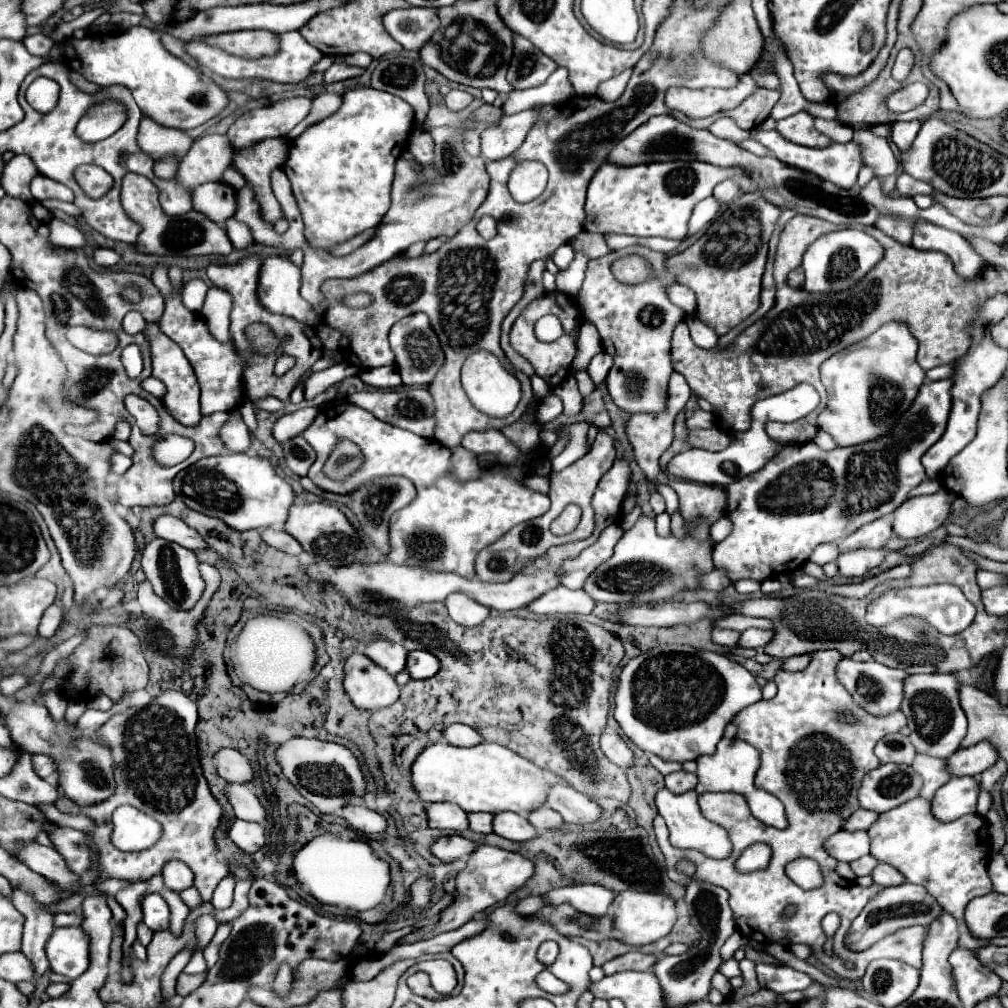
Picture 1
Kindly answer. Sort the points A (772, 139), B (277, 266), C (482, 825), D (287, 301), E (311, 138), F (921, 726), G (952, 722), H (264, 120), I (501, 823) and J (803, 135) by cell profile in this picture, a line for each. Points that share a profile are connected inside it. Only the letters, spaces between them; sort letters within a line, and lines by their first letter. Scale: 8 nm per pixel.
A
B D
C
E
F G
H
I
J

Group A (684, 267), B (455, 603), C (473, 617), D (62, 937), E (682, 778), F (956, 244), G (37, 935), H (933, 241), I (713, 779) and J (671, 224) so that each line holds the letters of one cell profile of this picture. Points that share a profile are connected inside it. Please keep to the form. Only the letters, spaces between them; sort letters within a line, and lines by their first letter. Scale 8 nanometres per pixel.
A
B C
D
E
F H
G
I
J

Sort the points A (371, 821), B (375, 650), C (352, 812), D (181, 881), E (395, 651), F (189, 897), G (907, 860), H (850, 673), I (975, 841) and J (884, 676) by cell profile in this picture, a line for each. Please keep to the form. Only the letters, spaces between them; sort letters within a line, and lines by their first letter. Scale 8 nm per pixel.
A C
B E
D
F
G I
H J

